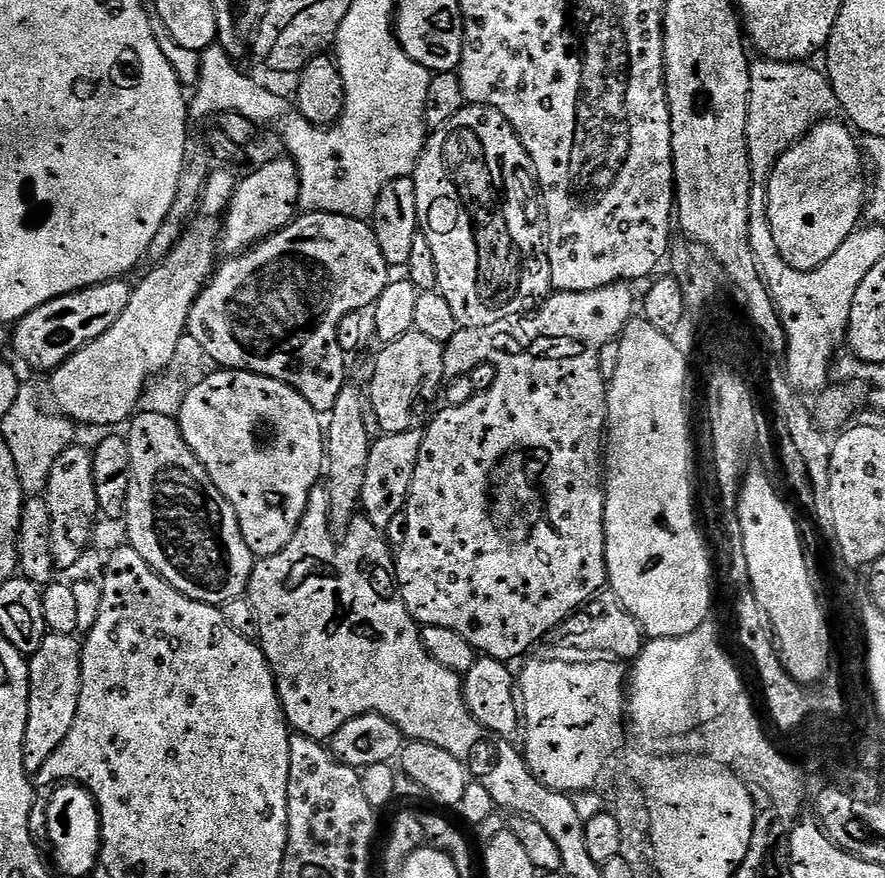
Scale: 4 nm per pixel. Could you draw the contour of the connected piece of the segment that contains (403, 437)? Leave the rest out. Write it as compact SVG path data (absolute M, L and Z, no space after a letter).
M413 430L384 434L373 439L370 462L366 462L366 482L362 485L360 508L374 527L388 530L396 519L401 519L408 503L410 482L414 478L414 466L418 462L418 450L423 437L423 431Z

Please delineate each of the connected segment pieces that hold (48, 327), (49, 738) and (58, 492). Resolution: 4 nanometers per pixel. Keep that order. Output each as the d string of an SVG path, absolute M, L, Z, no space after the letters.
M124 278L108 280L104 284L95 284L93 288L84 288L80 292L71 292L65 296L59 296L34 310L30 310L30 314L26 314L21 320L17 320L11 329L11 351L13 353L16 351L32 368L55 370L62 362L69 360L79 348L94 342L94 338L106 334L106 330L110 330L110 326L114 326L114 322L118 322L122 310L126 310L126 302L130 302L132 297L133 285L127 284L128 282Z
M53 632L44 637L36 653L28 660L28 721L24 735L24 769L38 774L42 766L62 746L80 701L80 650L81 641L75 635Z
M74 442L54 462L50 478L42 493L46 506L50 506L50 548L57 569L72 568L84 556L92 531L96 528L96 516L101 515L98 494L94 490L94 462L91 451Z

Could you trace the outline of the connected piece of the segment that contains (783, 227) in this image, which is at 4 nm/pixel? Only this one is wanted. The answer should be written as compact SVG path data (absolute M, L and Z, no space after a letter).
M824 118L813 124L802 139L781 154L768 176L768 217L774 244L785 262L803 272L825 264L830 254L834 254L834 250L846 242L848 235L856 231L865 215L865 199L869 193L866 176L864 180L866 160L861 145L856 145L852 137L853 129L844 124L839 124L836 118Z

